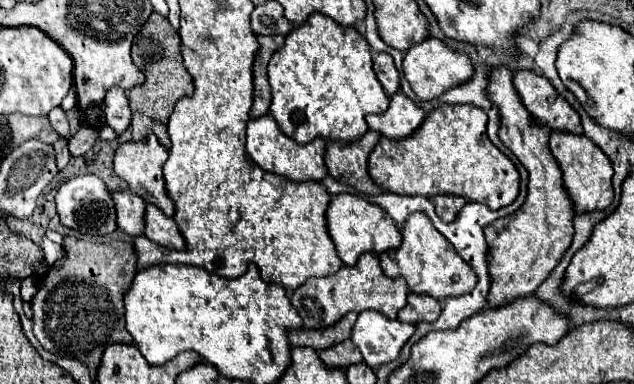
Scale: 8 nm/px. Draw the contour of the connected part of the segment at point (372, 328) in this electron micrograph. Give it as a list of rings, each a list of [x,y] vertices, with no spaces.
[[[375,310],[361,312],[353,326],[353,344],[361,350],[363,362],[377,368],[399,356],[403,344],[413,336],[415,326],[389,320]]]

